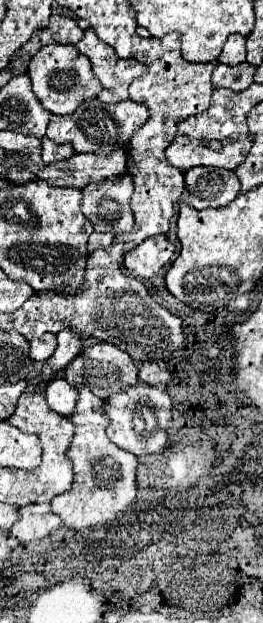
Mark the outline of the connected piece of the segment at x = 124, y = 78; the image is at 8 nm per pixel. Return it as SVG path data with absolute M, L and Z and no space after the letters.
M91 27L85 29L83 39L75 47L91 59L93 73L103 85L99 95L103 103L117 103L129 99L129 85L133 83L133 79L147 73L143 63L117 57L113 47L101 41Z

